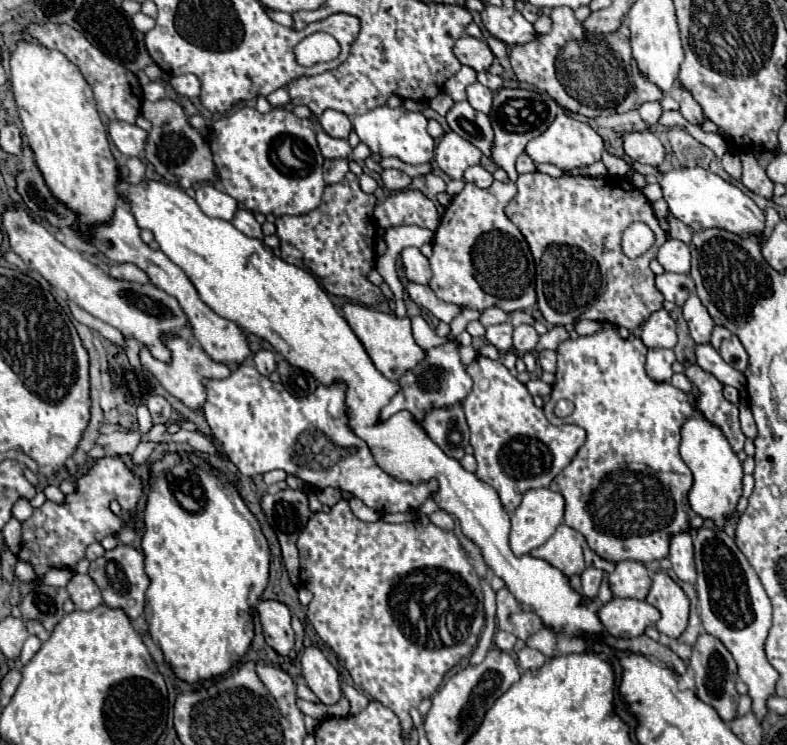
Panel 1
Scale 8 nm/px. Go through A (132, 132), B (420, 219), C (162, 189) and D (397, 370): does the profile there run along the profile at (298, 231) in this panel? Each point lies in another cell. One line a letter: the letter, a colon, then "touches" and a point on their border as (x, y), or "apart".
A: apart
B: touches (374, 218)
C: touches (308, 271)
D: touches (365, 304)

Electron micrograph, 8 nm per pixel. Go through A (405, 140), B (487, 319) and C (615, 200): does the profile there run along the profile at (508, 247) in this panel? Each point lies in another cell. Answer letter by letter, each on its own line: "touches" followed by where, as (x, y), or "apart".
A: apart
B: touches (496, 307)
C: touches (524, 239)

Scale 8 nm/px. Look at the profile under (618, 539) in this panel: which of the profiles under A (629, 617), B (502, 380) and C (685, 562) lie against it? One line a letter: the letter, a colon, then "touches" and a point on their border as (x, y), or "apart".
A: apart
B: touches (578, 448)
C: touches (670, 540)

